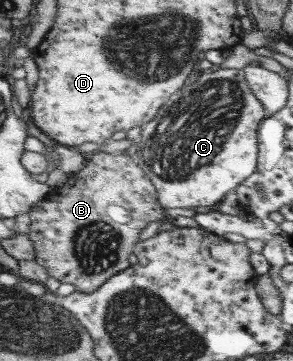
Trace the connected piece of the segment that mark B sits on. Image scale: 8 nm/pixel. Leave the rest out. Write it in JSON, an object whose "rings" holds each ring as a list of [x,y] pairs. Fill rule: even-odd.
{"rings":[[[94,152],[87,167],[70,177],[65,186],[56,188],[29,212],[31,222],[27,236],[35,243],[36,260],[47,267],[50,276],[61,283],[73,284],[79,292],[91,293],[99,290],[116,273],[131,266],[129,256],[141,242],[141,230],[151,222],[166,222],[168,218],[165,217],[165,208],[160,206],[159,192],[140,161],[124,152]]]}

